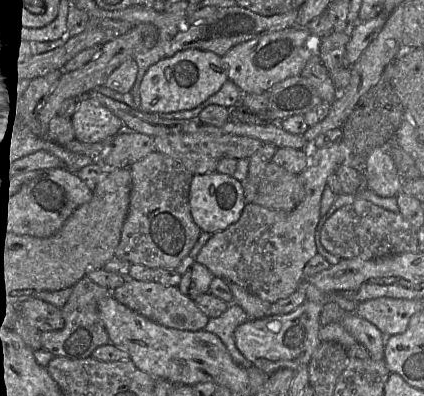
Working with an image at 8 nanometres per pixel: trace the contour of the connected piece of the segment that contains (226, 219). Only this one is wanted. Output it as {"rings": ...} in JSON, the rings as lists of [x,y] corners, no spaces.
{"rings":[[[218,172],[194,175],[190,184],[190,212],[194,222],[204,233],[214,234],[236,223],[242,214],[246,201],[242,182],[232,175]]]}

